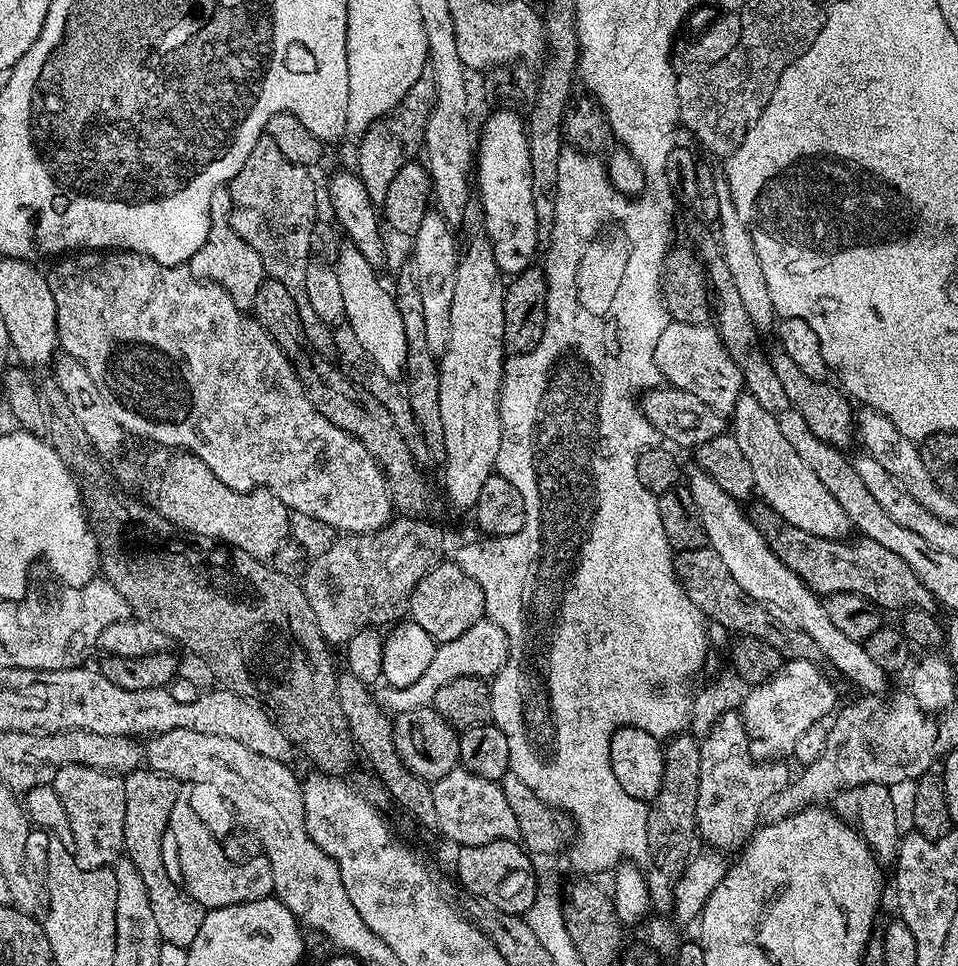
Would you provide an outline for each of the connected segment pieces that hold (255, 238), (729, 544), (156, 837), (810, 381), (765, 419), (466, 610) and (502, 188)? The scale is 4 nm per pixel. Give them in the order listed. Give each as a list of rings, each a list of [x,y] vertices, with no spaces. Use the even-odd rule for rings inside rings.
[[[266,134],[261,136],[254,150],[250,150],[250,158],[242,162],[242,170],[238,170],[236,177],[227,185],[226,193],[228,192],[229,198],[232,199],[232,204],[230,203],[228,208],[228,223],[238,234],[238,238],[254,246],[254,250],[262,258],[265,273],[271,279],[282,282],[286,290],[290,290],[294,302],[298,302],[300,307],[298,315],[302,318],[302,330],[306,330],[306,338],[312,349],[318,354],[332,358],[338,351],[336,340],[332,337],[333,329],[326,322],[322,322],[322,318],[318,318],[315,310],[308,308],[306,298],[306,266],[312,256],[312,228],[318,222],[316,184],[312,181],[312,174],[309,169],[298,166],[290,162],[290,158],[284,157],[282,150],[278,150],[278,146],[274,143],[274,138]]]
[[[692,466],[686,472],[686,487],[694,498],[694,506],[698,506],[698,514],[702,514],[702,526],[706,526],[707,547],[713,548],[722,558],[726,570],[734,574],[734,582],[742,586],[742,590],[751,600],[759,600],[761,604],[771,606],[783,614],[792,623],[797,624],[814,642],[818,642],[818,650],[822,650],[824,660],[832,663],[846,679],[857,684],[864,694],[880,694],[889,687],[889,677],[870,654],[866,654],[863,643],[854,638],[846,638],[842,630],[834,627],[834,622],[826,615],[821,597],[804,584],[803,578],[790,566],[780,560],[778,554],[769,546],[766,538],[756,528],[751,515],[743,508],[741,501],[734,499],[718,482],[712,480],[710,473],[699,466]]]
[[[147,766],[135,768],[123,777],[123,781],[126,790],[123,855],[128,856],[130,862],[138,866],[138,874],[142,874],[142,883],[146,886],[146,895],[150,898],[150,911],[157,922],[161,941],[188,949],[190,942],[194,942],[194,934],[198,934],[198,926],[202,926],[206,909],[184,891],[174,876],[172,881],[172,876],[164,865],[168,819],[170,810],[174,810],[174,802],[181,799],[181,781],[172,776],[163,776],[160,772],[153,772]]]
[[[774,346],[768,352],[771,368],[778,376],[786,396],[806,421],[806,426],[810,427],[818,438],[832,444],[835,448],[848,450],[852,440],[854,444],[854,404],[851,399],[835,383],[826,384],[818,382],[812,378],[803,368],[799,361],[786,354],[784,349]]]
[[[747,394],[740,396],[730,426],[735,441],[754,471],[759,497],[779,514],[785,523],[808,534],[831,540],[845,539],[853,531],[846,510],[838,506],[838,498],[834,498],[834,494],[826,490],[826,486],[819,481],[818,474],[795,453],[794,446],[783,437],[774,416],[768,410],[763,410],[754,397]]]
[[[459,562],[448,563],[434,565],[418,582],[418,586],[414,586],[408,603],[407,615],[415,624],[422,626],[422,630],[426,630],[426,634],[430,634],[437,645],[454,642],[454,638],[466,634],[474,622],[485,619],[486,616],[482,586],[478,586],[478,582],[470,578],[466,570],[462,570]]]
[[[496,110],[485,122],[484,133],[478,136],[474,182],[478,187],[480,208],[484,211],[482,231],[490,242],[494,262],[501,273],[511,278],[533,267],[535,260],[532,259],[536,256],[536,243],[540,240],[542,228],[534,210],[528,129],[519,111]]]

